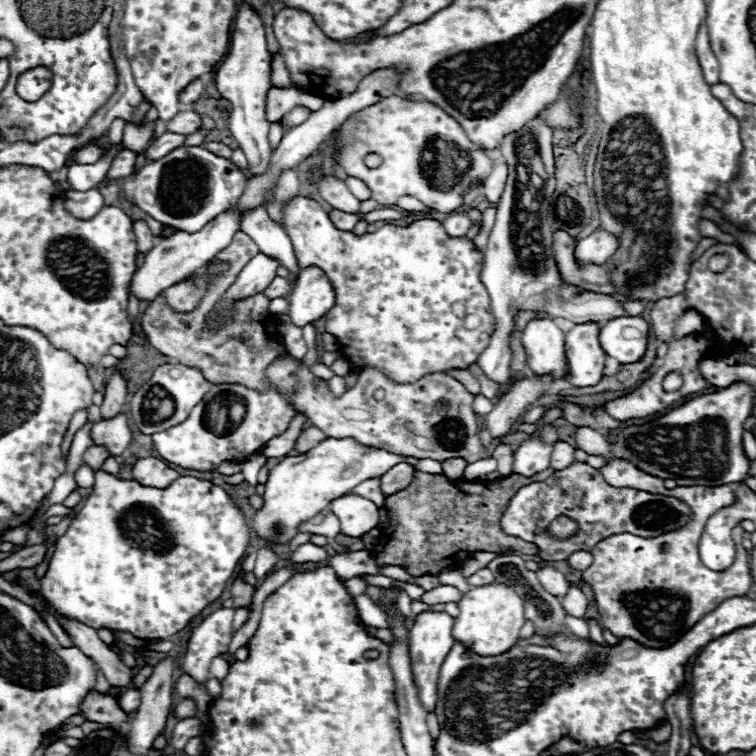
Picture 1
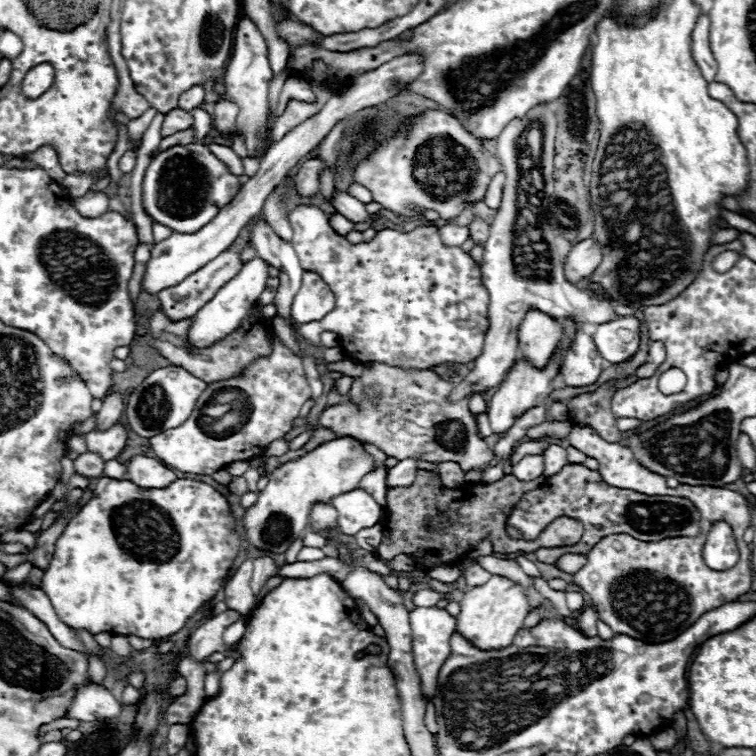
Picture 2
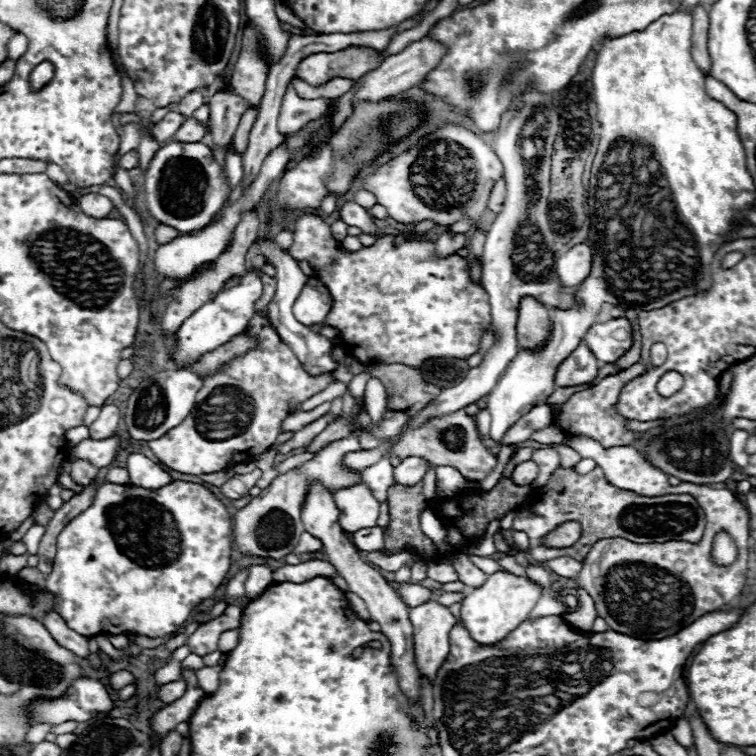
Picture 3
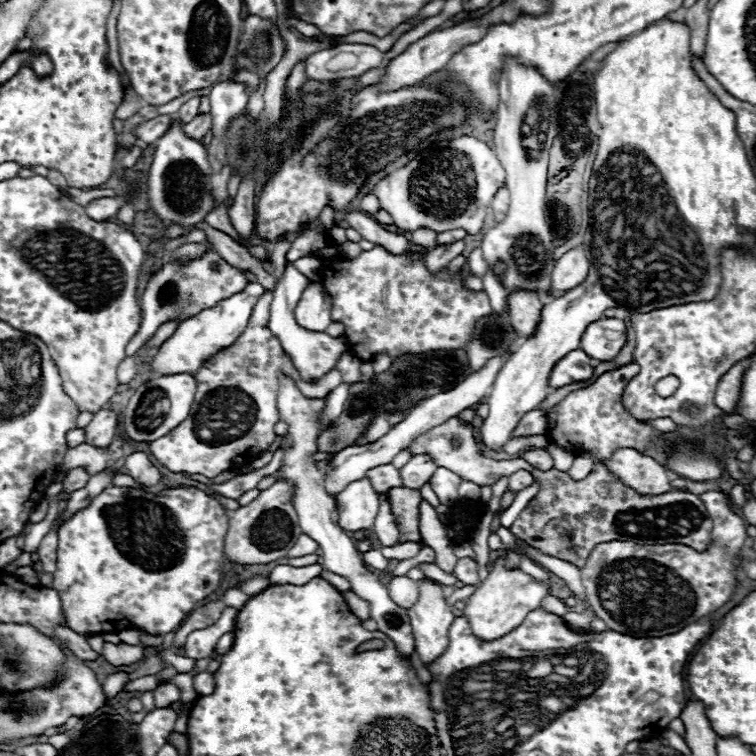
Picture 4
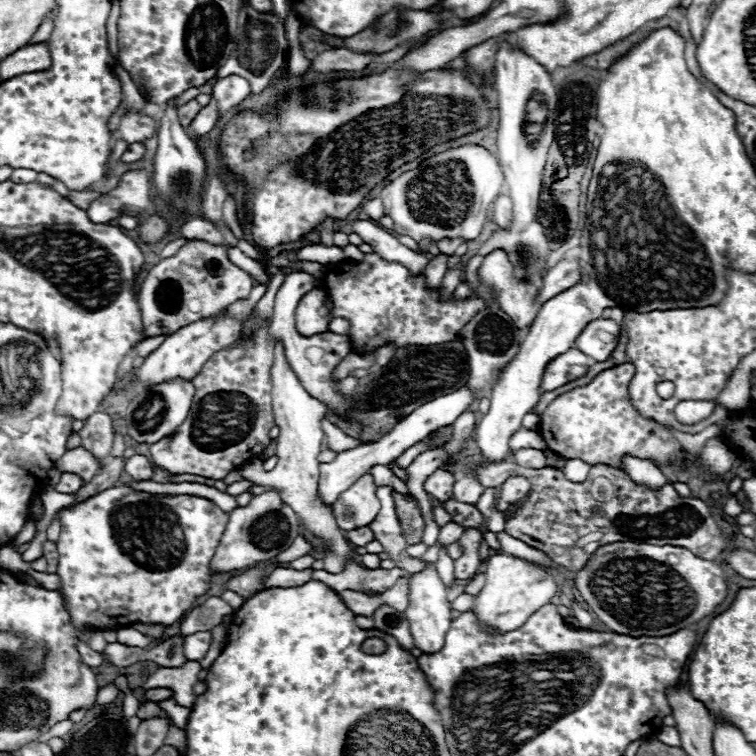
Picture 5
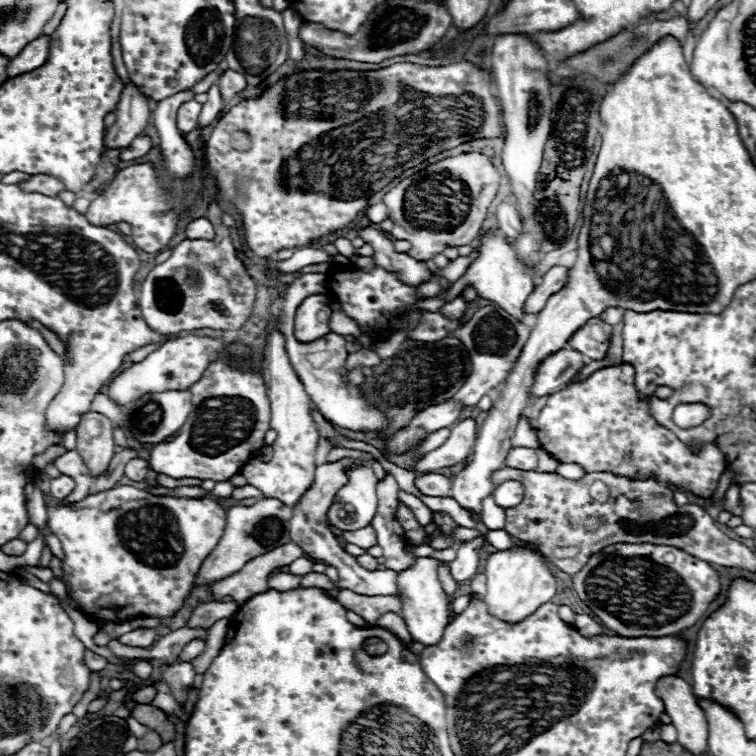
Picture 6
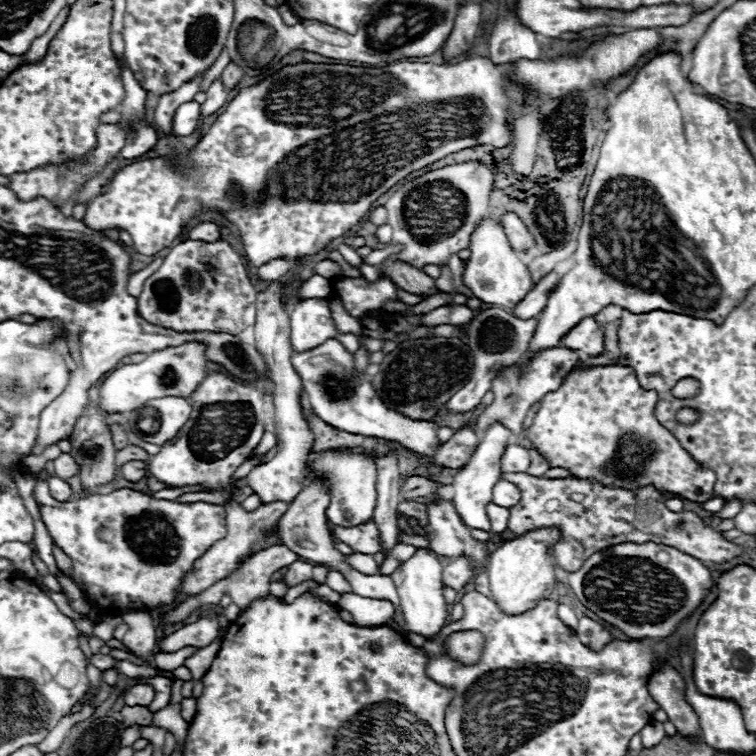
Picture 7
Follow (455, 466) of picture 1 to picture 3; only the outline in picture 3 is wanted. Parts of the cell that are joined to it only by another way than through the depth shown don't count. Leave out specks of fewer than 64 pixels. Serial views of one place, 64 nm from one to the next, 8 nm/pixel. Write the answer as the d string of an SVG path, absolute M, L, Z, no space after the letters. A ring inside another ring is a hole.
M436 466L436 494L438 498L448 498L458 494L466 484L466 478L458 474L452 466Z

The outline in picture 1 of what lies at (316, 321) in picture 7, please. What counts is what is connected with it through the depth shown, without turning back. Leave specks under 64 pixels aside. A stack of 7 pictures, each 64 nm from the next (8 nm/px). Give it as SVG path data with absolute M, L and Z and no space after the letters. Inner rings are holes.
M308 266L300 270L288 300L290 320L302 328L304 324L320 320L334 306L336 294L326 274L316 266Z

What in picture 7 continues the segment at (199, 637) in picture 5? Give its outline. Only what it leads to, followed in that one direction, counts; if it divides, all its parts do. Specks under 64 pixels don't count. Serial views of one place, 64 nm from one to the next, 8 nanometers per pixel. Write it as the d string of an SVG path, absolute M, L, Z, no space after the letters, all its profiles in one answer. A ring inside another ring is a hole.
M192 646L182 648L178 652L160 652L160 654L154 654L154 664L164 672L172 672L172 670L180 668L184 664L184 660L190 658L194 652L196 652L196 648L192 648Z

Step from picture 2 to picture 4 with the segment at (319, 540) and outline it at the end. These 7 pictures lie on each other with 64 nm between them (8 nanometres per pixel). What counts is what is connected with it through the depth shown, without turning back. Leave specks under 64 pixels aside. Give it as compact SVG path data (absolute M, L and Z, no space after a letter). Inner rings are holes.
M300 534L298 536L298 542L290 548L290 552L288 552L288 558L298 558L298 556L306 556L306 554L314 554L314 552L318 552L318 544L310 538L310 536L306 536L306 534Z

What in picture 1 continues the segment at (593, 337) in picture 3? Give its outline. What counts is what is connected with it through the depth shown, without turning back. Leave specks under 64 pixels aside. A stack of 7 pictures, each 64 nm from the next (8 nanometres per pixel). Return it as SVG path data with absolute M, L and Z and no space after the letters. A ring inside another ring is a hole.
M620 316L606 322L598 334L600 346L606 356L620 364L638 362L646 352L648 322L640 316Z

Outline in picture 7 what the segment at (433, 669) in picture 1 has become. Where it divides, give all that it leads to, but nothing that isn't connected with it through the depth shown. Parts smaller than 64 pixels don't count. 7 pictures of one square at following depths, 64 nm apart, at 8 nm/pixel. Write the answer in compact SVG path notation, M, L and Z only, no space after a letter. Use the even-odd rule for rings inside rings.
M416 548L416 552L402 562L392 574L390 574L398 596L400 596L400 608L406 618L406 628L410 632L422 634L422 636L434 636L446 622L446 602L442 596L442 562L430 554L426 548Z

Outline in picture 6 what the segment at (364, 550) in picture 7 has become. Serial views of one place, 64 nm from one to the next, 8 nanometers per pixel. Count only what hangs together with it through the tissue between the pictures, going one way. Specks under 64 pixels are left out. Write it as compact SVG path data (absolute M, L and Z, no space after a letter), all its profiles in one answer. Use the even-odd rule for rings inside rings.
M366 526L366 528L358 528L358 530L344 530L342 534L342 540L348 542L348 544L354 544L362 550L368 550L372 546L376 546L376 532L372 526Z

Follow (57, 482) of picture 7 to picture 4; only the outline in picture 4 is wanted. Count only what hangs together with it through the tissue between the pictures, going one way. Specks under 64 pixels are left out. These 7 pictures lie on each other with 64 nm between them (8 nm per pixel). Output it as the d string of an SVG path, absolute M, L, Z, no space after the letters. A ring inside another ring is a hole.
M76 468L76 470L66 472L66 476L64 476L64 480L62 480L62 492L72 494L74 490L80 490L82 486L86 486L88 478L90 478L90 476L86 474L84 468Z

